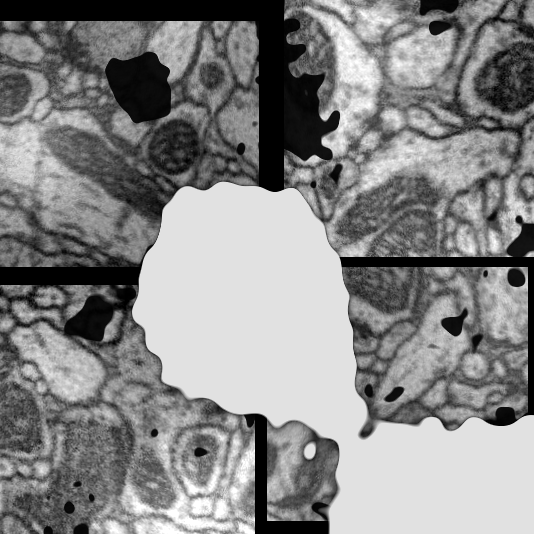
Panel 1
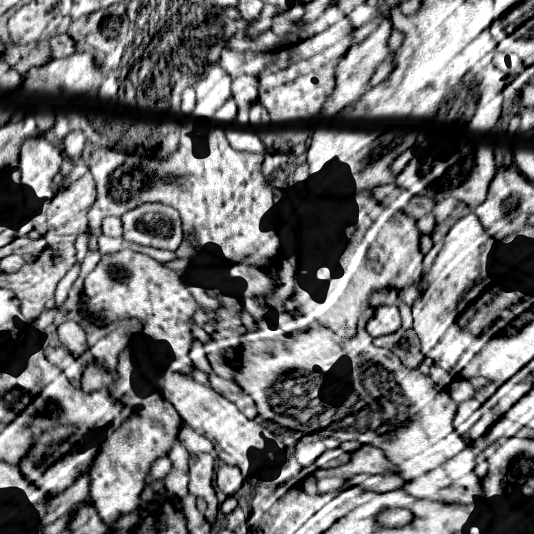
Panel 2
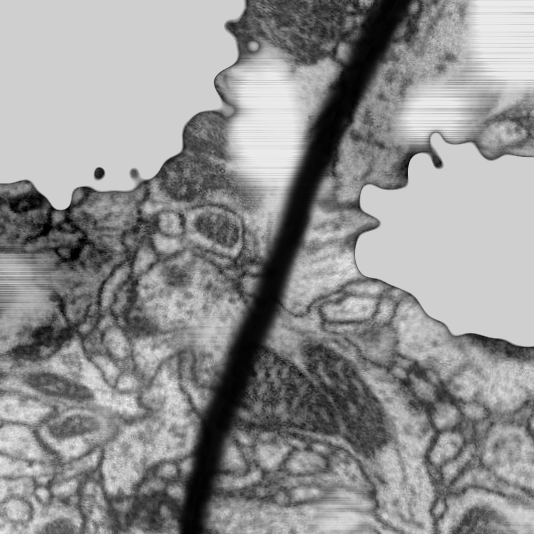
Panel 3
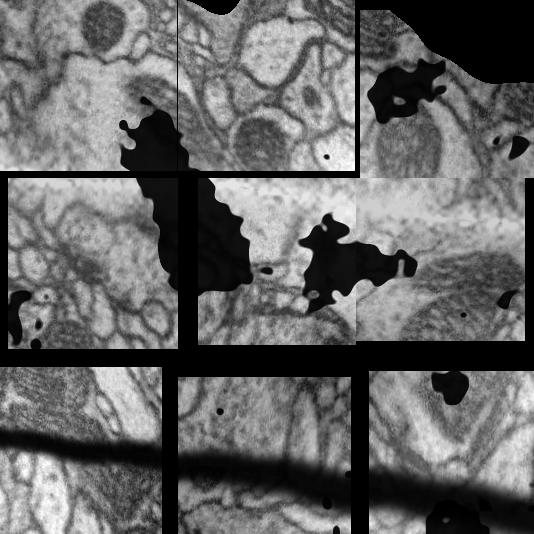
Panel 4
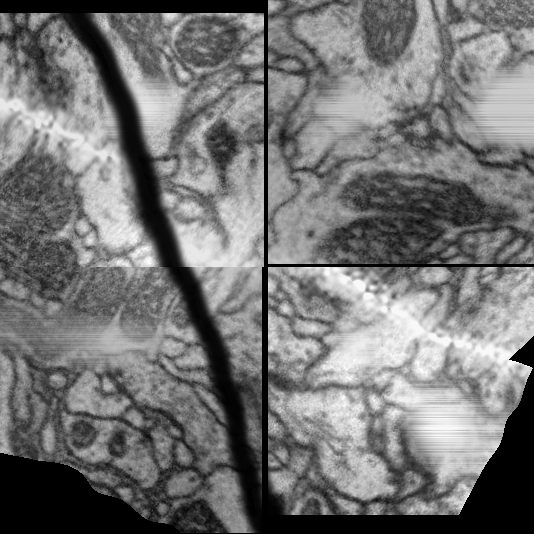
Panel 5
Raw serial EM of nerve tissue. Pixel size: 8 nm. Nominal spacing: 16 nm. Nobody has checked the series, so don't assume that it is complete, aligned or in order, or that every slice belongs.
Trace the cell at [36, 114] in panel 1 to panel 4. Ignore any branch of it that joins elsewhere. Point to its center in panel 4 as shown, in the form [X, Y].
[140, 45]

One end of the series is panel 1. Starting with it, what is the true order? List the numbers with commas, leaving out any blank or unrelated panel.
1, 2, 3, 4, 5

